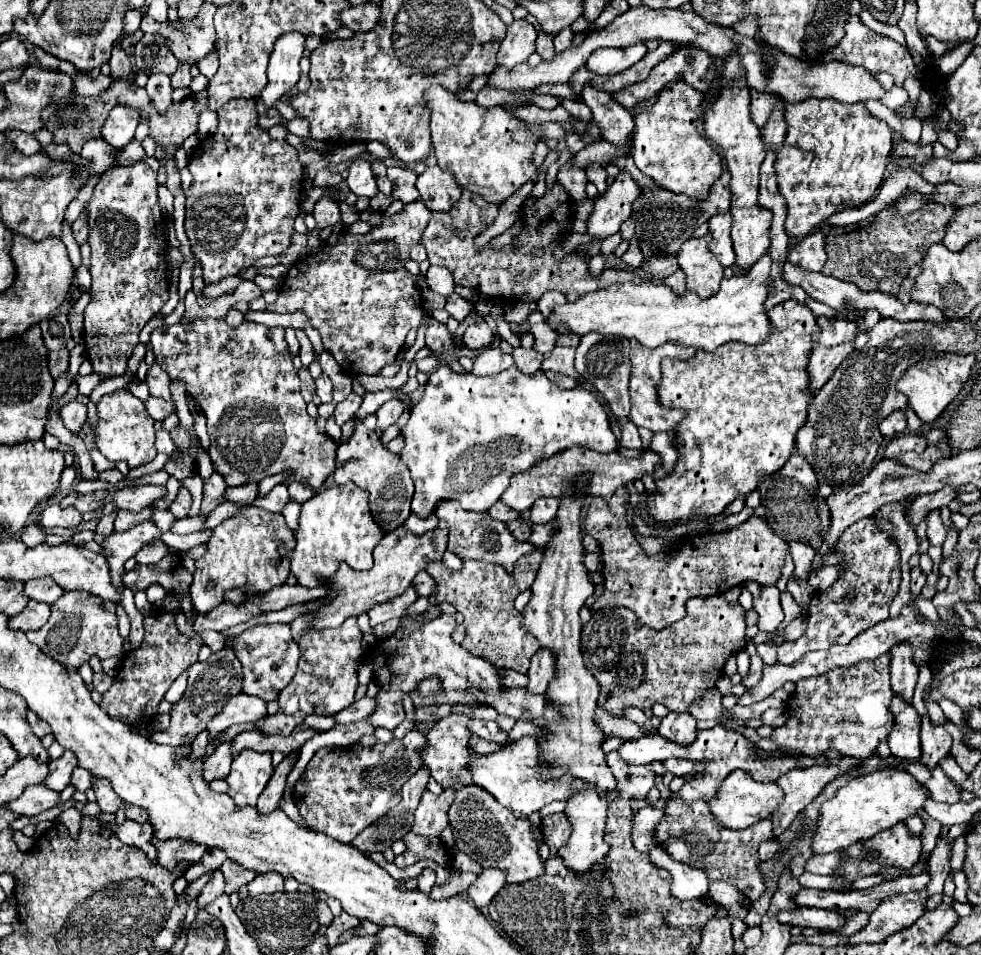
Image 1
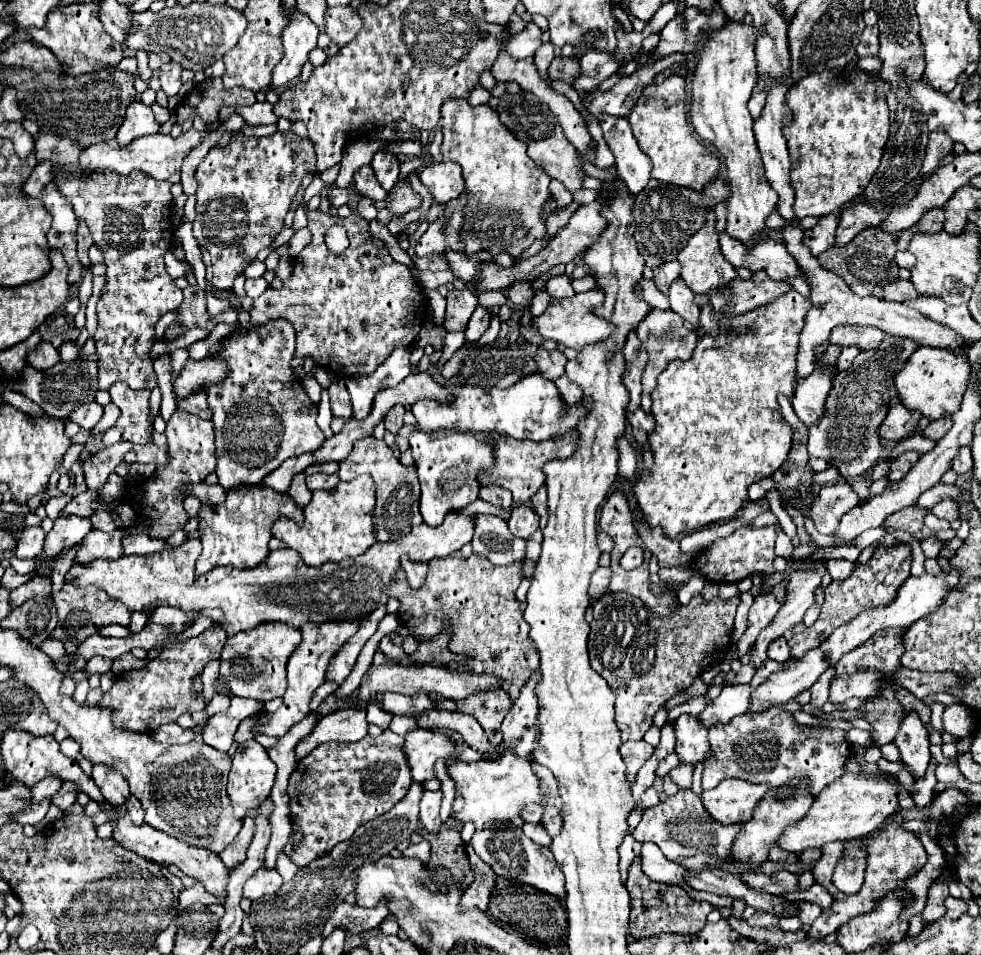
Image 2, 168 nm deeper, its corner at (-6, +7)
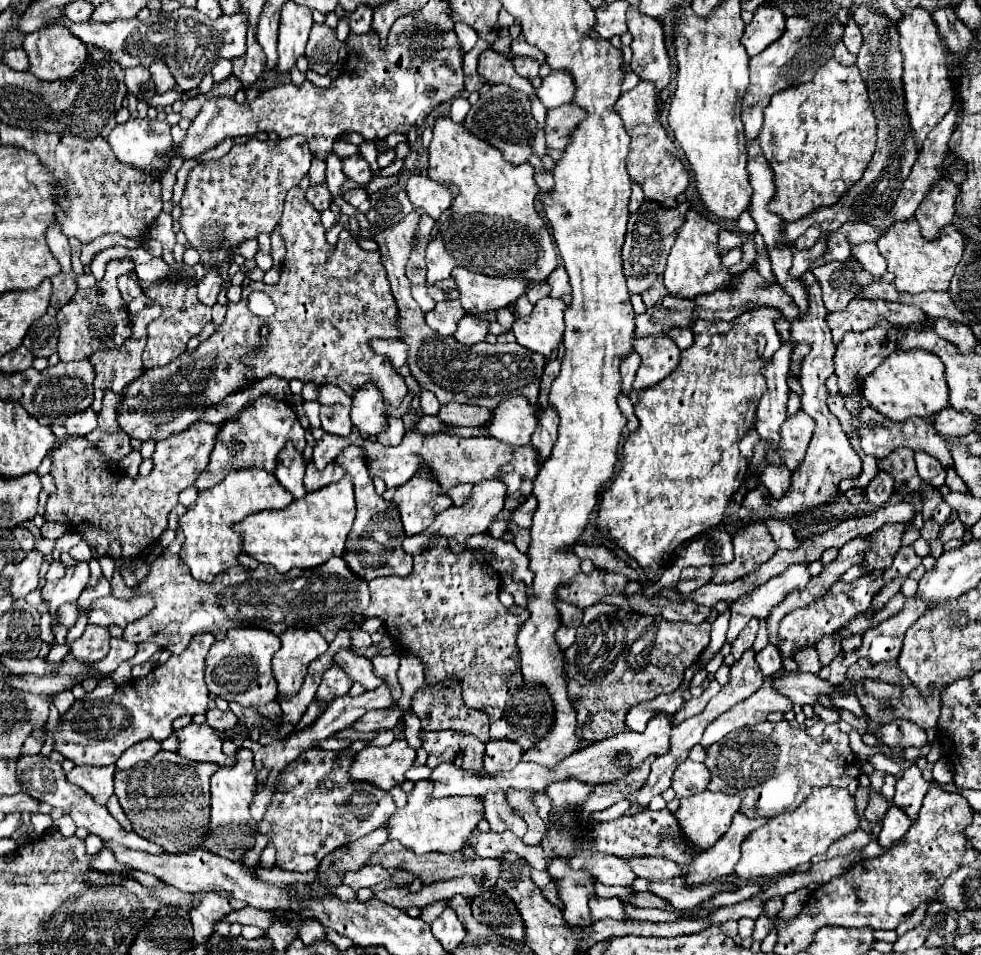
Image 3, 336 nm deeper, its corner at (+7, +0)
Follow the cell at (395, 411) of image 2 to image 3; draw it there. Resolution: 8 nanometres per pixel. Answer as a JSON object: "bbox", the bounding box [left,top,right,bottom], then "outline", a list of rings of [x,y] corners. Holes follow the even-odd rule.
{"bbox":[377,417,405,447],"outline":[[[391,417],[391,419],[389,419],[389,427],[387,427],[387,431],[385,431],[385,433],[379,433],[379,435],[377,435],[377,441],[379,441],[381,445],[395,447],[395,445],[401,443],[403,435],[405,435],[403,421],[397,419],[397,417]]]}

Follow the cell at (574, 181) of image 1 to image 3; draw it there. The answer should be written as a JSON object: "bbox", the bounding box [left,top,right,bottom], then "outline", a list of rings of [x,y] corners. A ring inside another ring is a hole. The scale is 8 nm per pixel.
{"bbox":[463,85,537,165],"outline":[[[491,85],[487,93],[481,93],[479,101],[471,105],[467,117],[463,119],[463,127],[475,137],[481,137],[489,145],[497,147],[503,153],[505,161],[509,163],[519,165],[519,163],[525,163],[529,155],[533,155],[529,141],[537,133],[537,121],[531,115],[529,99],[525,93],[515,91],[507,85]]]}

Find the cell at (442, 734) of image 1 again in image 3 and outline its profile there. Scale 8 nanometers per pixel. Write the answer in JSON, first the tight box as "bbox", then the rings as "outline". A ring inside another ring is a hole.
{"bbox":[349,739,415,789],"outline":[[[395,739],[387,747],[365,747],[361,749],[349,769],[349,777],[353,783],[367,781],[377,785],[379,789],[393,789],[403,783],[403,773],[413,767],[415,749],[407,745],[407,741]]]}

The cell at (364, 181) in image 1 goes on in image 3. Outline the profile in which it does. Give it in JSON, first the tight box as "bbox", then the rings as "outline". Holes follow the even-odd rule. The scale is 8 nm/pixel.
{"bbox":[343,187,371,213],"outline":[[[361,187],[345,191],[345,193],[343,193],[343,199],[345,199],[349,205],[353,205],[359,213],[367,213],[367,211],[369,211],[369,207],[371,207],[367,191],[365,191],[365,189],[361,189]]]}

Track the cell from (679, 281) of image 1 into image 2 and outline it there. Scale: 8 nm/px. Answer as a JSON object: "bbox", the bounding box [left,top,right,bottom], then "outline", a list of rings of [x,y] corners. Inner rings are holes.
{"bbox":[668,278,698,326],"outline":[[[676,278],[668,292],[670,308],[678,312],[682,318],[686,318],[692,326],[698,326],[698,306],[694,304],[694,292],[682,282],[682,278]]]}

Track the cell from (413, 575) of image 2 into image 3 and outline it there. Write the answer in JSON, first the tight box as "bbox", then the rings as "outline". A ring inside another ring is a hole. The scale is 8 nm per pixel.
{"bbox":[335,447,413,581],"outline":[[[347,447],[335,459],[335,463],[339,463],[351,475],[353,487],[355,487],[355,501],[357,501],[357,517],[355,517],[355,523],[353,523],[349,535],[347,535],[345,553],[343,553],[347,567],[359,579],[365,579],[365,581],[385,577],[385,575],[406,577],[412,571],[413,557],[401,550],[403,549],[401,543],[405,539],[405,531],[401,529],[401,521],[397,519],[397,509],[393,509],[393,503],[383,501],[375,493],[373,481],[367,475],[367,465],[365,465],[365,457],[363,457],[361,449]]]}

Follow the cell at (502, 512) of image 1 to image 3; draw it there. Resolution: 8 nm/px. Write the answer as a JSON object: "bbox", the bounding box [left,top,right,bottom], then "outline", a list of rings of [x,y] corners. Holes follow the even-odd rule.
{"bbox":[445,485,471,505],"outline":[[[455,485],[445,495],[453,501],[453,505],[463,505],[465,497],[469,497],[469,491],[471,491],[471,485]]]}

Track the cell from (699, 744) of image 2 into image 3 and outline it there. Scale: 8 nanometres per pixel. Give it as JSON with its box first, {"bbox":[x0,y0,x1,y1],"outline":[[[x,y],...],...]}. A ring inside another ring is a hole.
{"bbox":[673,759,711,799],"outline":[[[687,759],[677,767],[677,773],[673,775],[673,789],[677,793],[677,799],[685,799],[705,791],[709,779],[711,779],[709,769],[703,763],[695,763]]]}

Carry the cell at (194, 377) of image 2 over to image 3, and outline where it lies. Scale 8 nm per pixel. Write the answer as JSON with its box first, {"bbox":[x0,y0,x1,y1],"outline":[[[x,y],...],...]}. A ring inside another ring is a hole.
{"bbox":[117,187,407,441],"outline":[[[293,187],[287,193],[285,211],[277,231],[285,243],[287,257],[283,263],[281,281],[273,287],[267,285],[263,289],[275,303],[277,313],[267,319],[253,315],[247,307],[247,297],[253,291],[261,291],[261,283],[245,285],[241,301],[227,305],[227,315],[221,327],[209,339],[199,343],[195,351],[181,353],[165,367],[145,369],[141,377],[137,377],[137,381],[131,381],[125,387],[125,391],[121,393],[123,401],[117,407],[117,421],[121,431],[125,431],[129,437],[141,441],[149,439],[161,441],[175,433],[181,433],[189,429],[195,421],[199,421],[203,409],[221,403],[227,395],[237,393],[267,375],[277,375],[287,381],[291,379],[301,379],[303,383],[313,381],[317,385],[333,383],[341,387],[349,397],[357,387],[371,381],[383,393],[385,403],[389,403],[395,409],[401,407],[401,401],[407,395],[405,381],[395,381],[397,373],[389,365],[389,361],[381,355],[375,355],[369,347],[371,337],[397,339],[397,325],[395,325],[397,307],[391,295],[389,281],[385,277],[385,269],[379,269],[379,253],[361,249],[347,229],[341,231],[337,249],[331,249],[331,245],[325,241],[325,229],[319,221],[319,211],[315,211],[309,205],[309,201],[305,201],[305,193],[301,191],[301,187]],[[261,327],[269,329],[267,337],[261,337]],[[253,349],[257,349],[255,355],[251,355]]]}

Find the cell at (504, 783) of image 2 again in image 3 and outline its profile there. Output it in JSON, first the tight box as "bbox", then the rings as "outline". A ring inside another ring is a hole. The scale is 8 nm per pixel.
{"bbox":[385,781,481,855],"outline":[[[417,781],[413,791],[407,795],[407,805],[395,809],[395,813],[385,823],[389,831],[389,841],[399,841],[405,849],[415,851],[417,855],[423,853],[455,853],[465,847],[465,839],[477,823],[481,821],[481,803],[479,797],[443,797],[433,799],[429,797],[429,781]]]}

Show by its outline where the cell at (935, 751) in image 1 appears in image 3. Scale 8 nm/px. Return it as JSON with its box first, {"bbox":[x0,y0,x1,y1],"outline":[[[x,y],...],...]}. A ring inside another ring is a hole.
{"bbox":[879,805,911,851],"outline":[[[891,805],[883,819],[883,829],[879,833],[881,849],[889,851],[893,847],[893,843],[897,843],[907,833],[909,827],[911,827],[909,817],[905,817],[905,813],[901,813],[895,805]]]}

